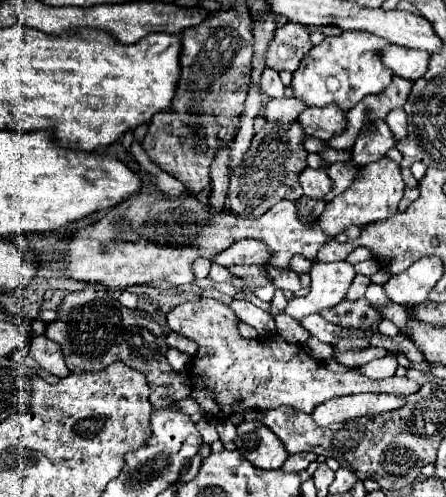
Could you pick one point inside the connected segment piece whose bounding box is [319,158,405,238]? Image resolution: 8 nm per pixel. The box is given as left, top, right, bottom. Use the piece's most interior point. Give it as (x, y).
(378, 187)

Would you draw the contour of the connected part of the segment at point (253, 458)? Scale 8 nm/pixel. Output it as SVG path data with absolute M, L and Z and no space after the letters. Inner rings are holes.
M243 420L237 426L235 436L237 450L255 466L261 470L279 470L283 462L289 458L283 442L265 428L259 420Z

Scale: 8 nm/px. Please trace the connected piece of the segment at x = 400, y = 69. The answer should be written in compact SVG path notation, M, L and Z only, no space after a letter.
M395 44L381 48L379 56L387 68L391 68L397 76L407 80L421 78L427 72L427 64L429 64L429 52L401 48Z

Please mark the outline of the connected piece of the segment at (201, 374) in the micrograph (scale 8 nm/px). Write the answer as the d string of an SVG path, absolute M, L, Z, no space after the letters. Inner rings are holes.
M219 300L185 302L167 314L167 322L173 332L189 336L199 346L189 366L189 376L193 380L191 396L197 400L199 410L209 418L223 420L235 412L243 414L245 410L271 410L279 406L291 406L311 414L321 402L335 396L357 392L409 396L421 388L417 382L399 376L371 380L355 370L339 374L329 372L323 362L313 360L301 346L287 344L277 336L243 340L237 332L235 312Z

